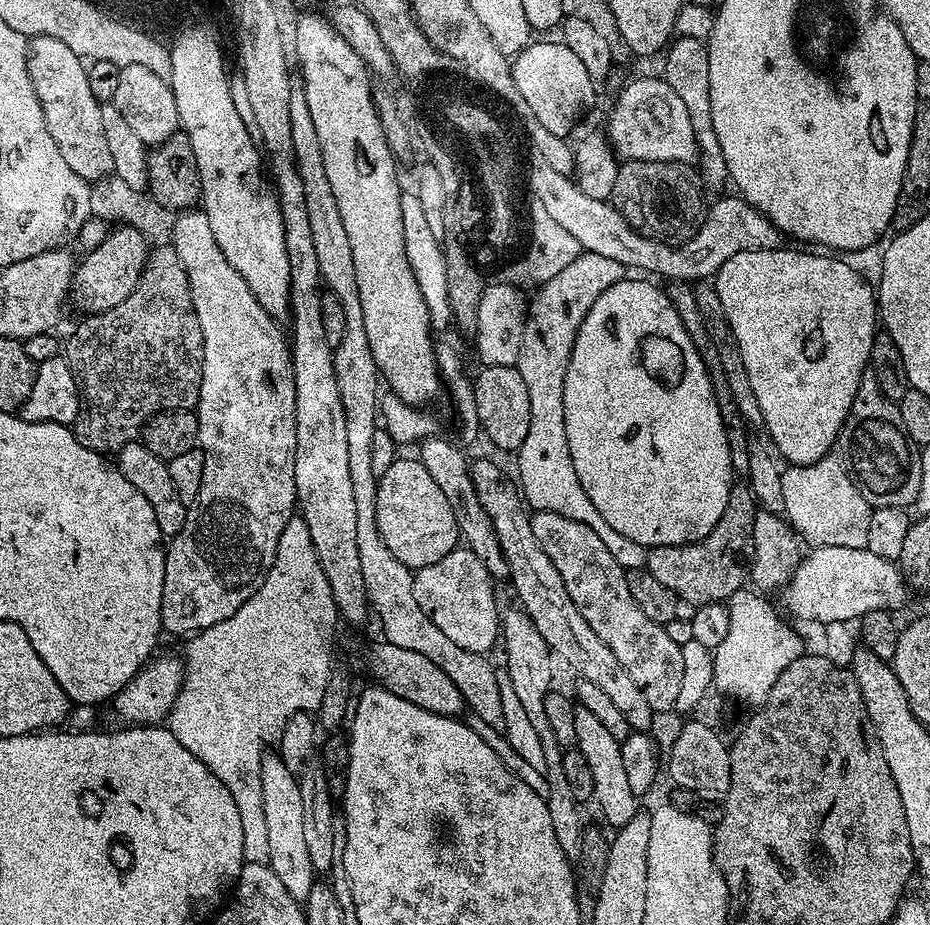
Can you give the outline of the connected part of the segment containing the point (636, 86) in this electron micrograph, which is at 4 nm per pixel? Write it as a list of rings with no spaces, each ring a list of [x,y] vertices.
[[[644,76],[641,80],[632,80],[620,92],[612,113],[608,116],[607,139],[612,145],[612,151],[621,161],[649,160],[650,162],[678,162],[692,164],[697,159],[694,126],[690,126],[690,114],[686,114],[686,102],[670,90],[670,86],[662,78],[656,80],[652,76]]]

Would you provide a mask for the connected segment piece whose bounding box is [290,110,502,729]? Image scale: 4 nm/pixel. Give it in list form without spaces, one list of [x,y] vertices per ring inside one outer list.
[[[294,110],[290,114],[290,134],[296,159],[296,169],[302,178],[302,186],[306,190],[306,210],[310,214],[310,230],[314,234],[314,254],[318,254],[318,270],[323,287],[342,302],[342,310],[346,310],[346,334],[342,334],[342,342],[334,345],[334,374],[338,378],[338,390],[342,394],[342,406],[346,414],[346,451],[350,457],[350,486],[354,486],[354,510],[358,510],[358,559],[362,561],[362,578],[366,582],[368,603],[374,616],[380,619],[380,628],[384,631],[383,639],[394,646],[402,646],[402,650],[414,650],[418,654],[430,658],[434,666],[446,670],[464,695],[467,711],[477,715],[490,726],[499,729],[502,725],[502,699],[495,681],[495,667],[488,665],[483,655],[478,652],[467,652],[462,646],[454,646],[426,614],[422,614],[422,606],[418,606],[412,593],[413,569],[406,567],[382,542],[378,534],[376,522],[376,482],[378,477],[370,466],[370,446],[374,442],[374,434],[378,427],[378,369],[374,362],[374,354],[370,354],[370,342],[366,342],[366,326],[362,323],[362,298],[358,298],[358,278],[354,278],[354,250],[350,250],[350,242],[346,238],[346,226],[342,226],[342,214],[338,214],[338,206],[334,202],[334,194],[330,190],[330,182],[326,182],[326,166],[322,162],[322,145],[318,143],[318,133],[314,131],[314,121],[306,110]]]

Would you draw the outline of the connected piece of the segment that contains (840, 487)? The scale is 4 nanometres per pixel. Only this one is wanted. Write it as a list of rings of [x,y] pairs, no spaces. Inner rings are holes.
[[[829,454],[813,464],[785,467],[782,471],[782,502],[783,515],[805,545],[866,548],[873,507],[862,498],[862,490],[858,490],[852,481],[843,459]]]

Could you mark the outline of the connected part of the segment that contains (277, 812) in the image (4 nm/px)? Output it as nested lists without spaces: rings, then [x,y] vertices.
[[[265,751],[262,758],[262,807],[266,813],[266,831],[270,845],[270,858],[274,874],[282,878],[282,886],[290,890],[295,900],[303,902],[310,894],[314,883],[314,873],[310,853],[304,841],[302,823],[302,790],[297,773],[292,772],[282,762],[275,751]]]

